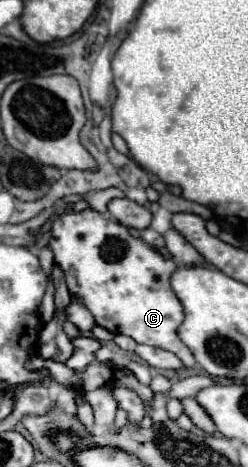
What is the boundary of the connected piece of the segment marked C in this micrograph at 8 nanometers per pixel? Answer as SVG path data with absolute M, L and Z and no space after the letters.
M84 209L84 211L64 211L52 221L50 229L50 241L48 247L54 253L54 263L64 271L64 279L68 285L70 295L80 301L94 317L96 325L108 329L110 333L122 333L132 337L136 343L160 347L164 351L174 353L184 367L196 367L192 351L180 341L176 329L184 321L184 307L176 299L170 277L176 271L176 263L168 257L162 257L156 249L148 247L142 239L136 239L130 235L128 227L118 223L112 217L100 215L96 209Z

